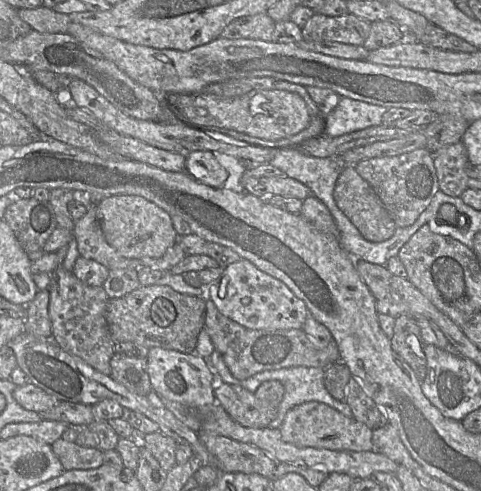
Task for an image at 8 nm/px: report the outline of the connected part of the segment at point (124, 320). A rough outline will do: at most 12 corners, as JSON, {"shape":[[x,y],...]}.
{"shape":[[170,286],[109,299],[115,342],[195,353],[206,303]]}

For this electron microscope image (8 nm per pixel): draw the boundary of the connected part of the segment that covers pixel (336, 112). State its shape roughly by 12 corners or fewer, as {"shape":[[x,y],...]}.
{"shape":[[342,97],[322,135],[379,126],[387,108]]}

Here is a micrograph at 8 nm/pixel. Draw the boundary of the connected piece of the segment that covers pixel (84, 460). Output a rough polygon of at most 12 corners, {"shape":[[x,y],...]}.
{"shape":[[61,437],[51,448],[66,471],[104,464],[99,447]]}

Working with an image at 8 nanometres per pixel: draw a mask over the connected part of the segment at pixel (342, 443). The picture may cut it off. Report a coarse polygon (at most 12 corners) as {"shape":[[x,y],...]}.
{"shape":[[296,405],[279,427],[297,447],[373,450],[373,430],[328,405]]}

